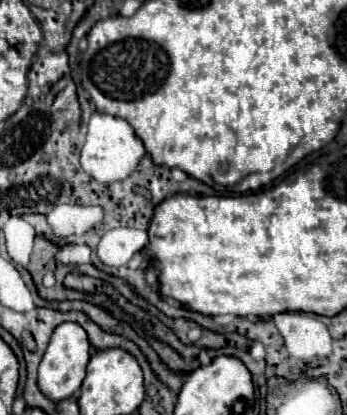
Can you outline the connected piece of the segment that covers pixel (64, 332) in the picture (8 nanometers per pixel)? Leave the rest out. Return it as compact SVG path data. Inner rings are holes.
M61 323L49 341L49 347L43 355L43 361L39 365L39 387L49 399L67 399L77 395L83 379L85 379L85 369L89 363L89 349L91 343L87 339L87 331L79 323Z

